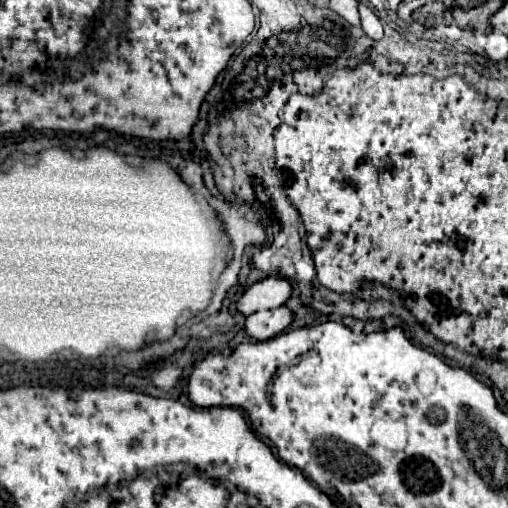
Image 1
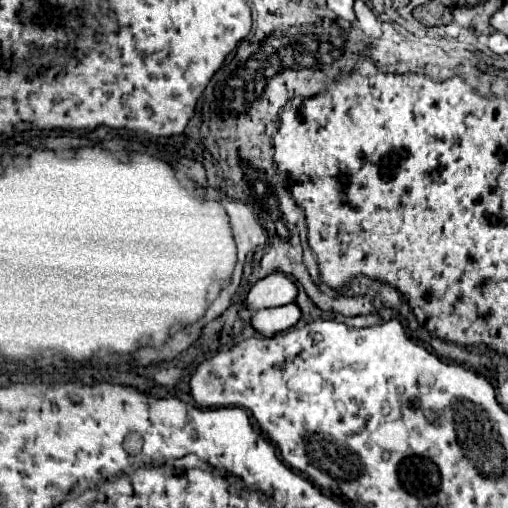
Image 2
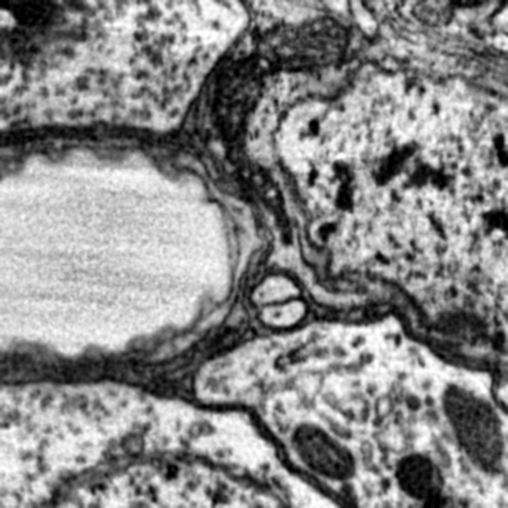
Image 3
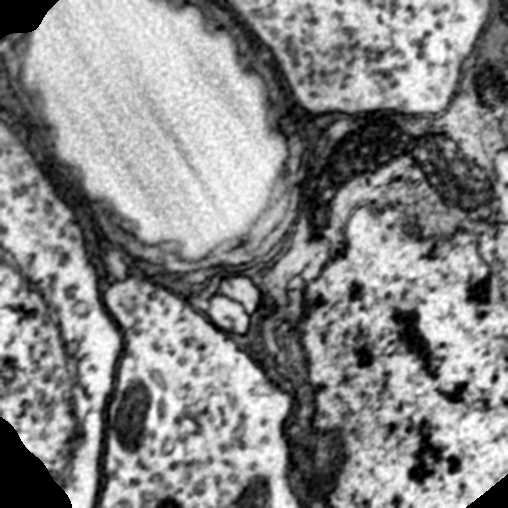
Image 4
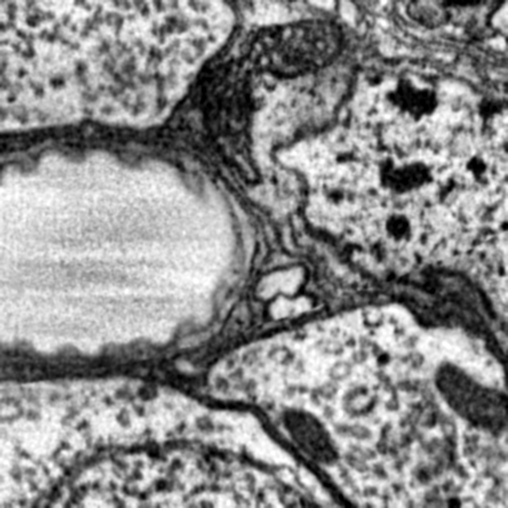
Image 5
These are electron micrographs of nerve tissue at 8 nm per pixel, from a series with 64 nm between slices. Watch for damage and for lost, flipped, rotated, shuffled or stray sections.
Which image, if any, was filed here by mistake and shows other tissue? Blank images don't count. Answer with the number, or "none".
none

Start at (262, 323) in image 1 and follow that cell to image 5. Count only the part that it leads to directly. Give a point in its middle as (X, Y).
(283, 310)

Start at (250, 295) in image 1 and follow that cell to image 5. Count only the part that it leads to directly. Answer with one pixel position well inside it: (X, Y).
(288, 281)

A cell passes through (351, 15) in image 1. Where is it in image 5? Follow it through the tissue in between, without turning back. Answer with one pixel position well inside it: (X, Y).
(324, 0)

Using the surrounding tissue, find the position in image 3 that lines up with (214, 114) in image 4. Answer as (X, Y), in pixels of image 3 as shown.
(117, 205)

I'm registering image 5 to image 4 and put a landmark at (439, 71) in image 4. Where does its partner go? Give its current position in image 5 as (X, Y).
(206, 0)

